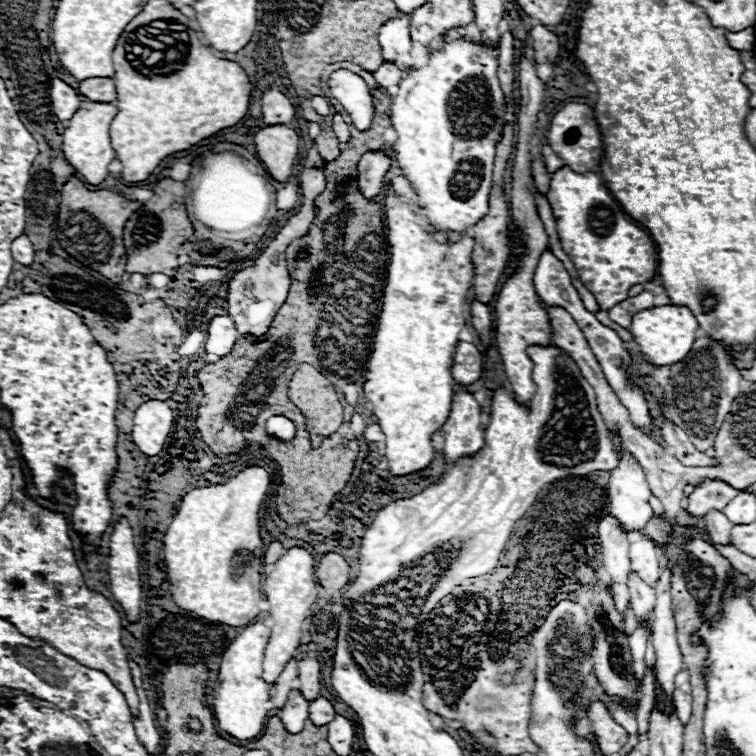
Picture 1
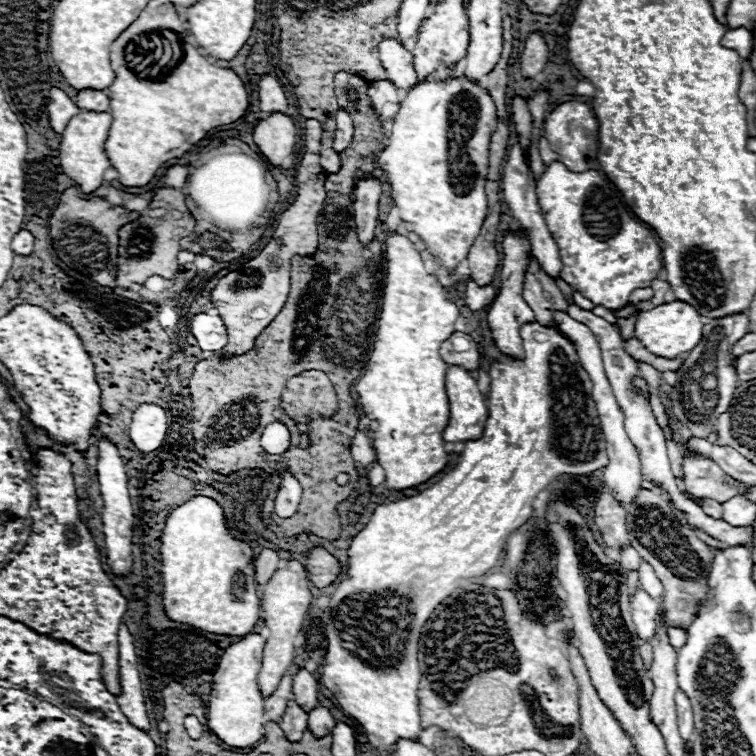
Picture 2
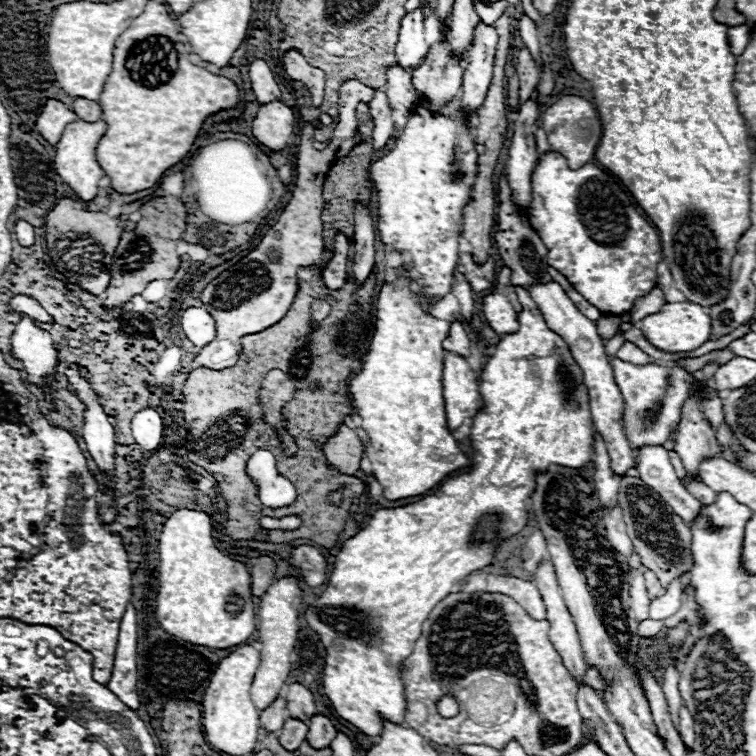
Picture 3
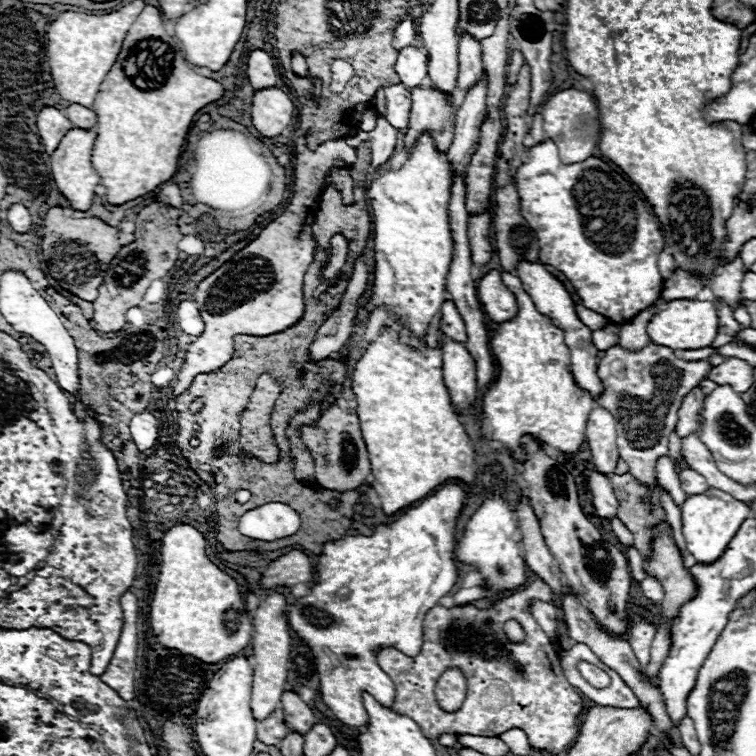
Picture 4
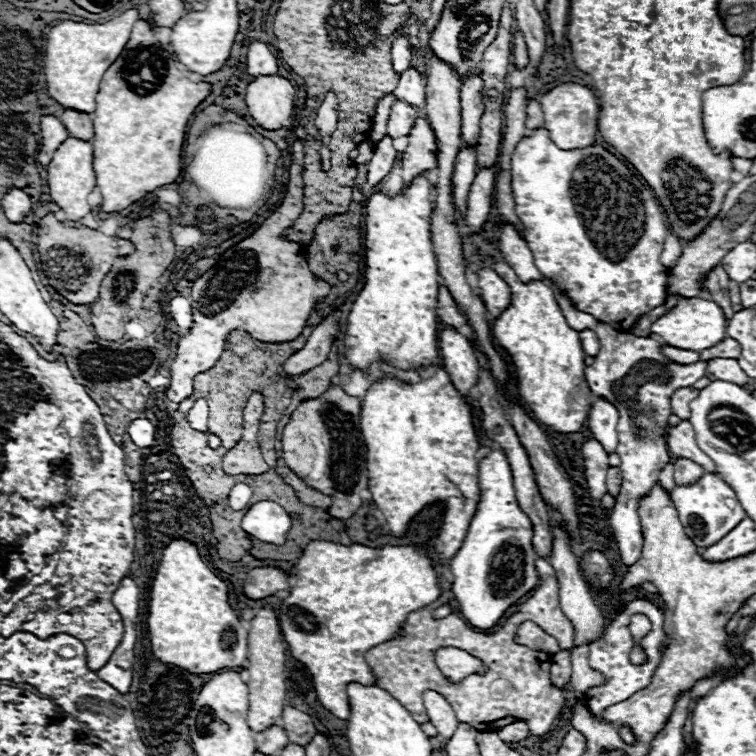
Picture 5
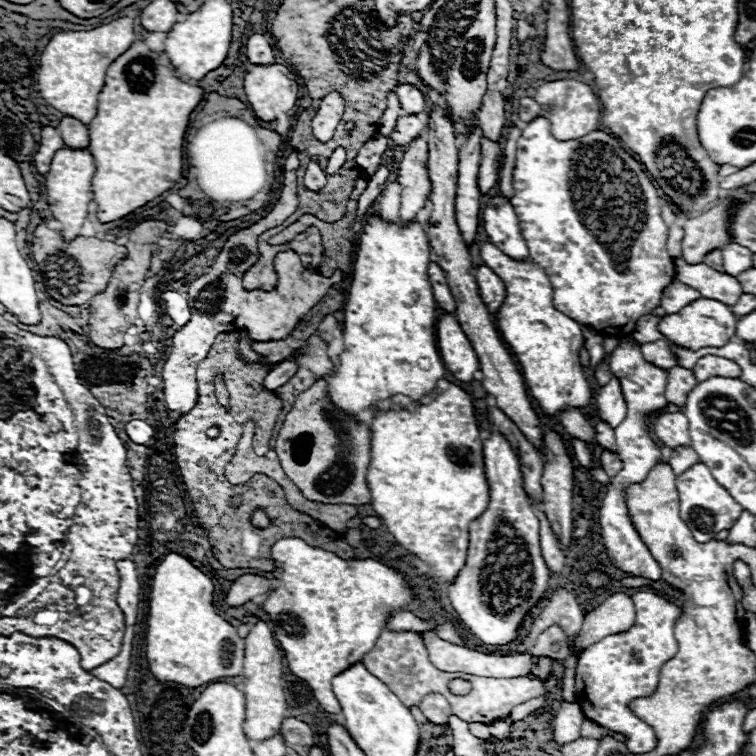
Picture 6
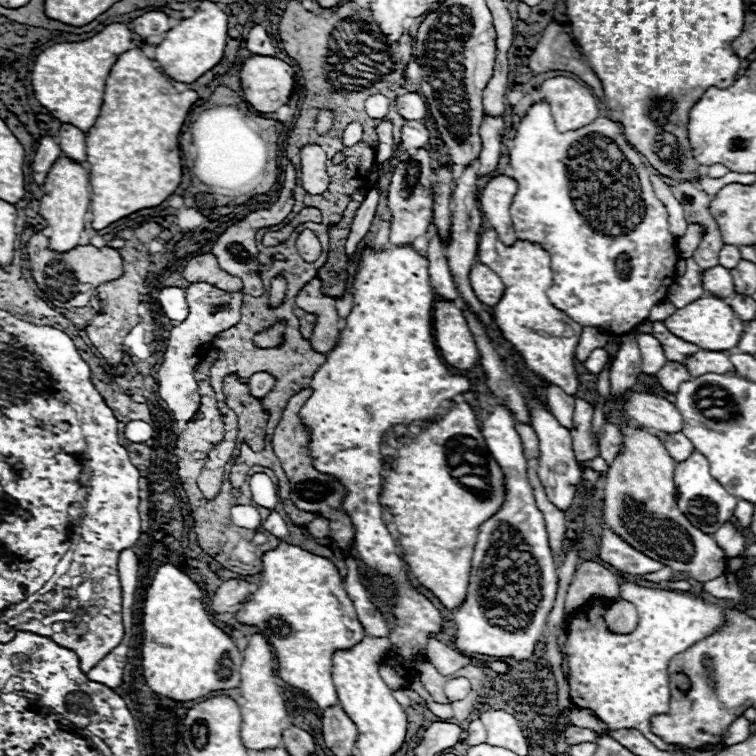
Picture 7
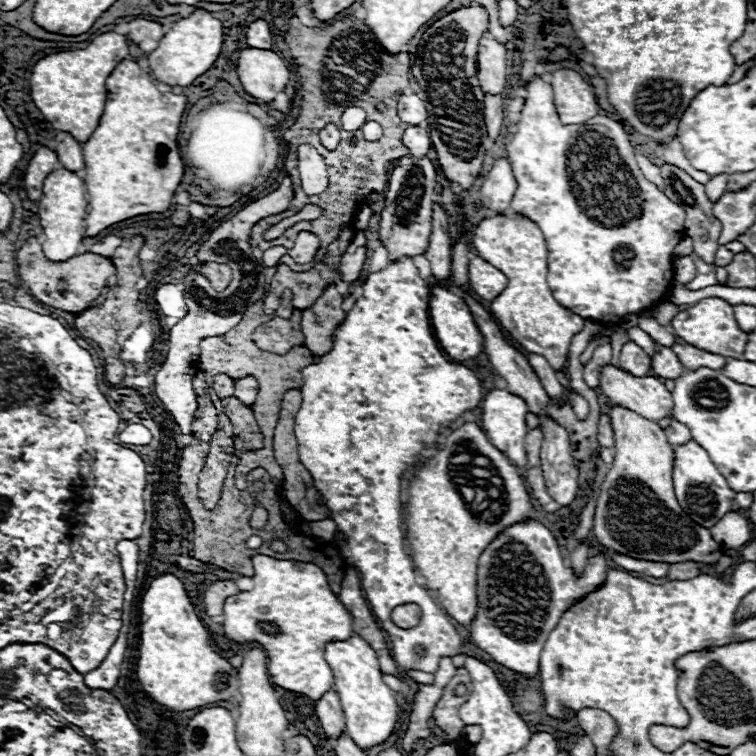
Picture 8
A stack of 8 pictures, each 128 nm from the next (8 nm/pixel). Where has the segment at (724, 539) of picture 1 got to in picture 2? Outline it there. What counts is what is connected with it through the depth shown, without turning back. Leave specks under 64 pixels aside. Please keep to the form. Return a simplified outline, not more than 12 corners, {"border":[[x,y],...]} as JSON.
{"border":[[700,500],[704,512],[712,518],[722,518],[722,504]]}

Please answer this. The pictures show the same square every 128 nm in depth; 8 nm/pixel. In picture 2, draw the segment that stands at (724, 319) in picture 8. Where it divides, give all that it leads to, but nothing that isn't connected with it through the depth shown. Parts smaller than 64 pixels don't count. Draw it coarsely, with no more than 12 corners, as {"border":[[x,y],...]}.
{"border":[[686,302],[638,312],[634,336],[676,358],[702,340],[702,316]]}

